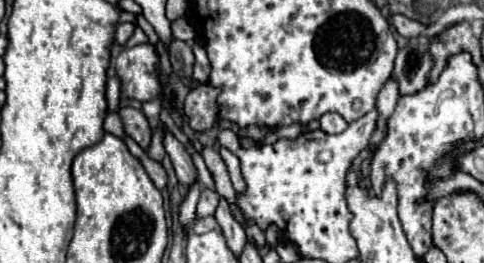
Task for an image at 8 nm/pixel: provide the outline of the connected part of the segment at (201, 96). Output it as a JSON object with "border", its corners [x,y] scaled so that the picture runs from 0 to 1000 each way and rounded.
{"border":[[[432,316],[395,338],[382,376],[382,437],[390,445],[390,475],[407,498],[428,498],[440,483],[448,452],[448,354],[452,338],[436,331]]]}

